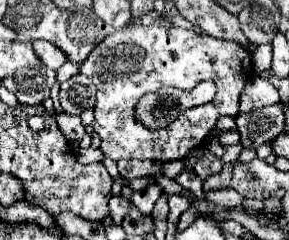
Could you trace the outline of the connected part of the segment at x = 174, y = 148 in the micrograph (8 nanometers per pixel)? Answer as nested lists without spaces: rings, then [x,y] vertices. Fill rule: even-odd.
[[[128,24],[126,28],[106,36],[90,52],[90,58],[82,62],[80,72],[92,78],[98,88],[92,128],[102,138],[100,150],[106,158],[114,162],[122,158],[170,162],[184,160],[190,150],[198,148],[208,138],[220,116],[238,114],[238,98],[250,78],[250,54],[236,42],[200,36],[194,30],[174,34],[172,30],[164,30],[160,26]],[[200,80],[212,80],[218,86],[212,102],[180,112],[176,120],[162,128],[142,126],[142,122],[134,118],[134,106],[144,94],[158,92],[162,88],[190,90]]]

